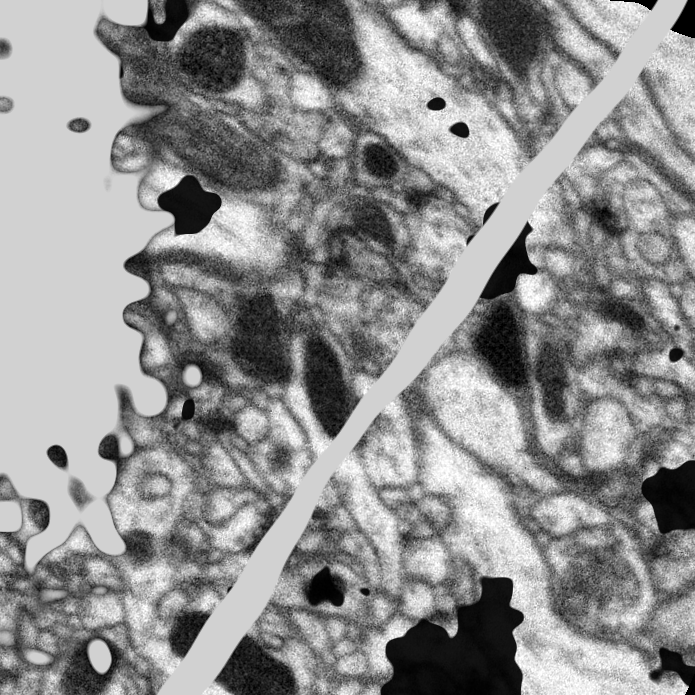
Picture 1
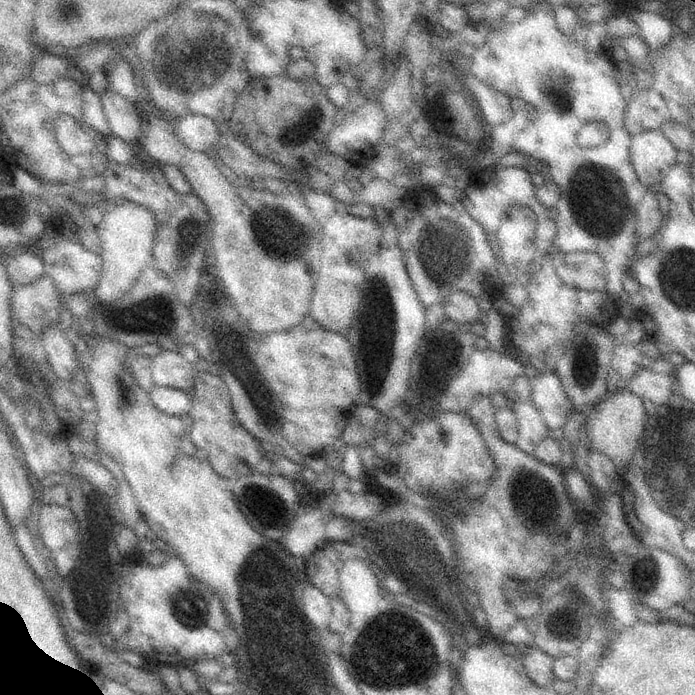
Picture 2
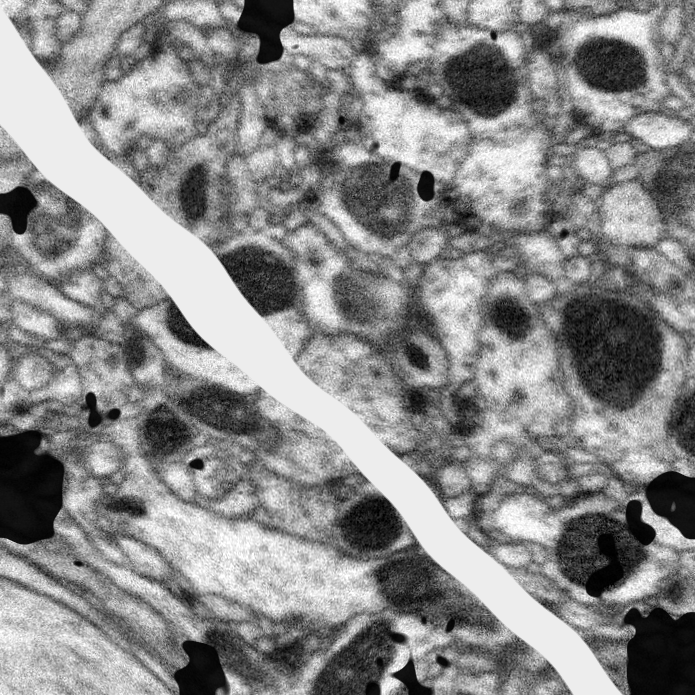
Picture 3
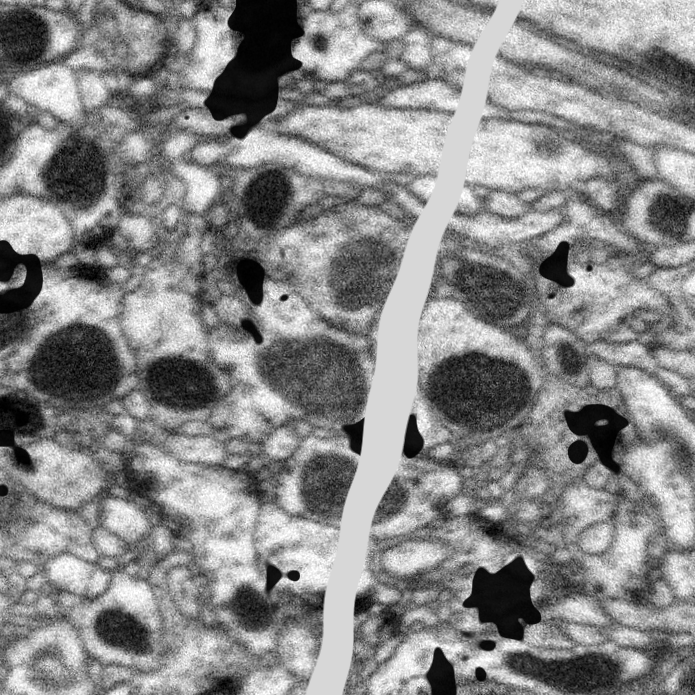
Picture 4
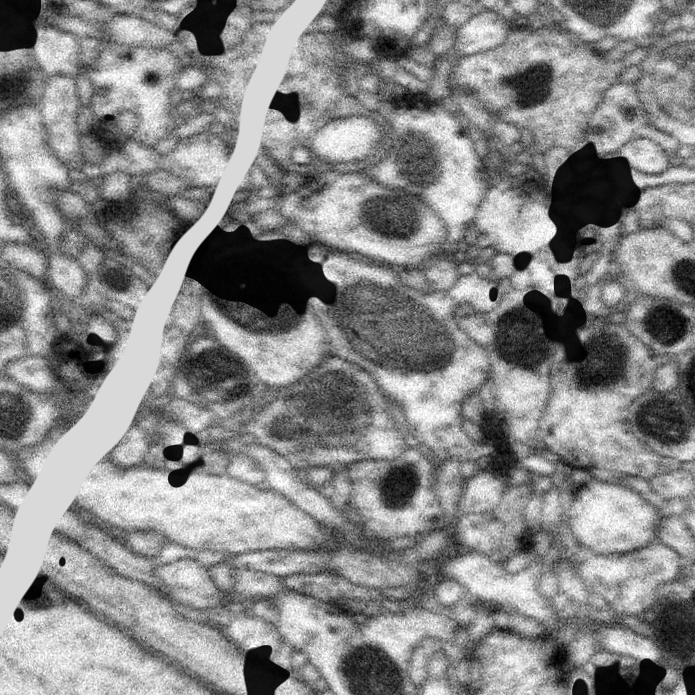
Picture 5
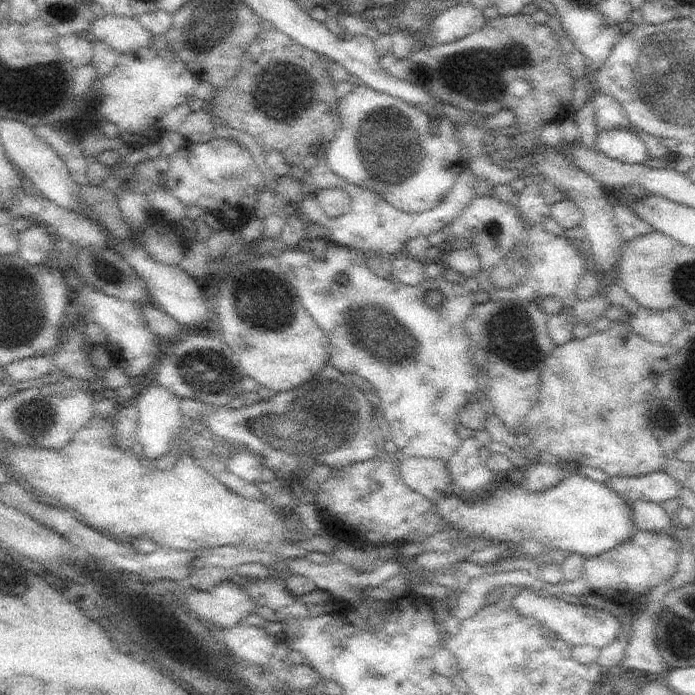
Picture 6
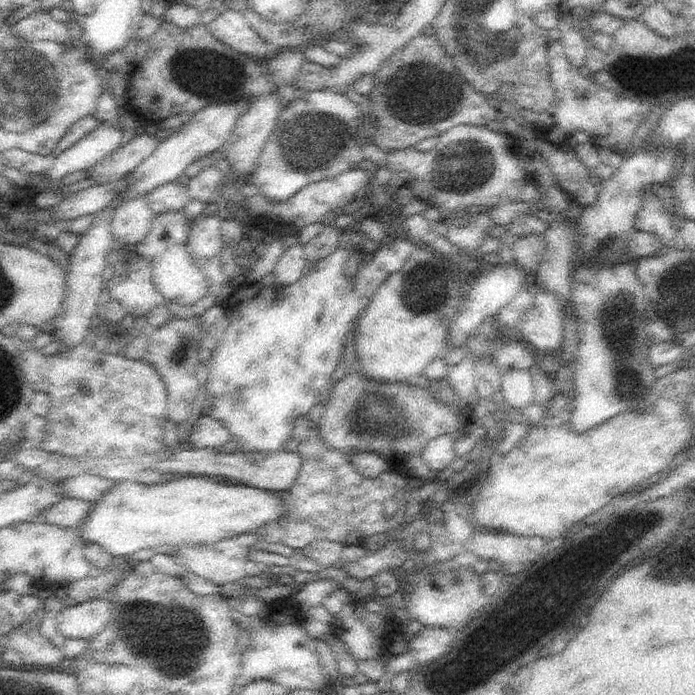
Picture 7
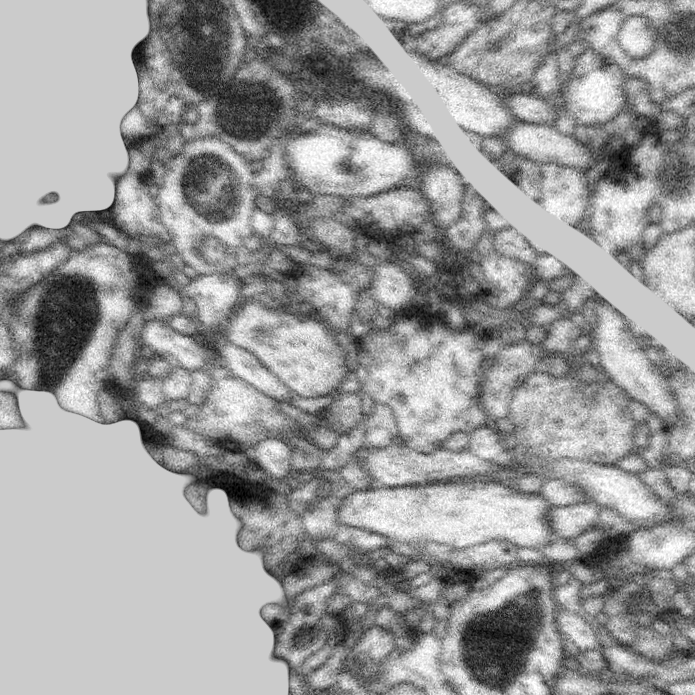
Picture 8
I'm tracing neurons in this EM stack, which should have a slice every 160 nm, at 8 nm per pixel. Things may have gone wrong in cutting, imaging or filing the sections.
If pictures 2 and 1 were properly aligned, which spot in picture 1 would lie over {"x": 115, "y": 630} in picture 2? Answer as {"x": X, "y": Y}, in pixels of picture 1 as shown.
{"x": 482, "y": 3}

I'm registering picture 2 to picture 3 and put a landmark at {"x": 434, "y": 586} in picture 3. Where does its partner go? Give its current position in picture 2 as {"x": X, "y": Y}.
{"x": 277, "y": 594}

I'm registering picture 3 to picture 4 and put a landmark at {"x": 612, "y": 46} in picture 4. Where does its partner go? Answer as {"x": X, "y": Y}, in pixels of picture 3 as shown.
{"x": 36, "y": 587}

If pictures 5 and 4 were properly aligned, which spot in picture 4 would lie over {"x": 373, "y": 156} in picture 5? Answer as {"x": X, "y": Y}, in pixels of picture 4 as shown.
{"x": 391, "y": 546}

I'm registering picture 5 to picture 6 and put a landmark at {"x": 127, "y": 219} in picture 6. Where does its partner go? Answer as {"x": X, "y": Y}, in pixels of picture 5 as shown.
{"x": 114, "y": 216}

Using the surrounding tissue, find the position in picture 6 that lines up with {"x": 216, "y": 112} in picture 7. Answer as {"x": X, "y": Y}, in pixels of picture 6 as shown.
{"x": 472, "y": 106}

